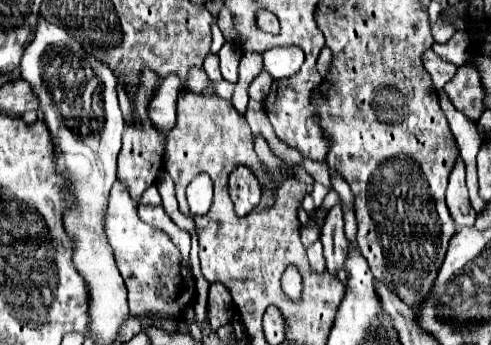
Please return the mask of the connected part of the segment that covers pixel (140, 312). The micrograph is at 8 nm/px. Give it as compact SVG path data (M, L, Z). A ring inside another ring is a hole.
M116 182L110 192L106 236L114 250L118 270L128 288L130 312L134 316L150 320L154 320L158 314L170 320L182 318L186 308L196 300L196 280L172 238L164 230L152 228L138 218L136 204L130 200L130 194L122 182ZM186 274L190 274L190 286L186 282Z

